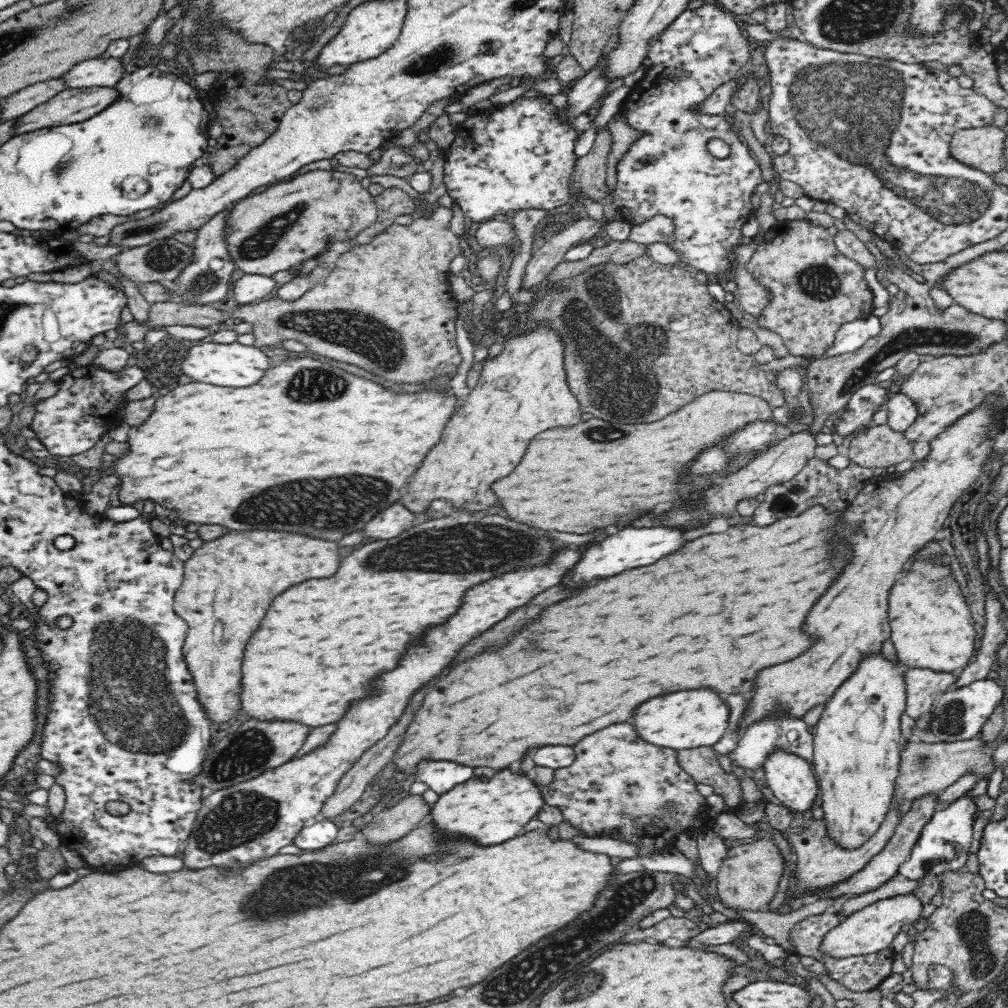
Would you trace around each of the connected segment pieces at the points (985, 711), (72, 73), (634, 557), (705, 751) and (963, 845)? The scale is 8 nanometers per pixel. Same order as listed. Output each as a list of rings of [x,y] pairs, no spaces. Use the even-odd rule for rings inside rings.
[[[995,677],[975,680],[963,687],[949,689],[945,693],[938,695],[933,702],[931,713],[934,719],[930,721],[929,730],[934,736],[938,736],[938,740],[942,742],[974,738],[981,732],[986,720],[988,720],[988,716],[996,710],[996,706],[1006,696],[1005,686]]]
[[[94,58],[75,64],[65,75],[65,86],[70,88],[115,87],[125,75],[122,58]]]
[[[656,526],[656,528],[640,529],[635,527],[626,527],[623,529],[612,531],[614,536],[610,534],[606,540],[600,540],[596,544],[588,546],[588,550],[582,552],[580,562],[574,566],[572,574],[566,576],[568,584],[572,588],[576,588],[578,584],[588,584],[600,578],[608,578],[614,574],[624,572],[626,568],[636,568],[636,566],[644,566],[644,564],[652,564],[658,558],[664,558],[676,550],[680,550],[686,542],[690,542],[690,534],[706,534],[704,530],[680,530],[680,528],[664,528],[664,526]]]
[[[712,747],[687,748],[676,751],[678,764],[700,784],[709,784],[713,792],[725,800],[725,812],[738,812],[743,796],[739,780],[733,773],[726,773],[720,767]]]
[[[989,778],[978,779],[978,782],[960,798],[950,803],[945,809],[940,808],[934,813],[928,824],[924,825],[916,846],[911,850],[911,856],[906,862],[900,864],[898,875],[909,880],[918,881],[929,874],[936,876],[965,867],[966,856],[969,854],[970,842],[972,842],[972,825],[977,812],[974,798],[984,796],[984,792],[988,790],[988,782]],[[948,843],[957,848],[955,857],[952,860],[948,860],[944,856],[944,850],[946,850],[946,844]]]

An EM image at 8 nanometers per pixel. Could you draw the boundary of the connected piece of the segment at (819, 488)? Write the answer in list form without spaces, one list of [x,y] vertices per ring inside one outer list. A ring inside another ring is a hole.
[[[810,458],[806,466],[794,478],[780,483],[779,485],[769,486],[764,493],[764,501],[754,511],[754,524],[756,526],[770,526],[780,518],[786,516],[798,516],[804,510],[812,508],[812,506],[824,506],[828,512],[836,512],[846,508],[854,496],[864,488],[865,484],[871,481],[871,478],[877,471],[860,466],[850,461],[845,467],[836,469],[832,465],[828,465],[828,461],[820,460],[820,458]]]

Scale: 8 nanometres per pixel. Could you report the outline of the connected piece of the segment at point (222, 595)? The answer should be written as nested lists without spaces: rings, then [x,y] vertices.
[[[252,530],[252,532],[227,532],[197,548],[184,563],[183,581],[174,595],[173,610],[188,623],[188,632],[182,654],[186,665],[196,680],[198,701],[212,722],[226,722],[240,712],[240,666],[244,648],[252,632],[260,626],[270,602],[294,584],[308,578],[328,578],[338,570],[338,542],[302,536],[296,532],[274,532],[274,530]]]

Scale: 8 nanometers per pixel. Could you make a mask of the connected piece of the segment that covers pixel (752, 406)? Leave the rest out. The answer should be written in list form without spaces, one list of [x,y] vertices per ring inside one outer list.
[[[708,392],[696,398],[692,404],[680,408],[680,412],[674,412],[652,424],[608,424],[592,418],[572,428],[552,428],[530,442],[516,470],[506,478],[496,480],[492,490],[508,518],[532,528],[586,534],[594,528],[616,522],[628,524],[642,512],[654,510],[664,502],[674,502],[680,494],[686,494],[688,488],[678,484],[678,472],[704,448],[717,445],[724,436],[752,422],[774,422],[772,407],[762,397],[734,392]]]

